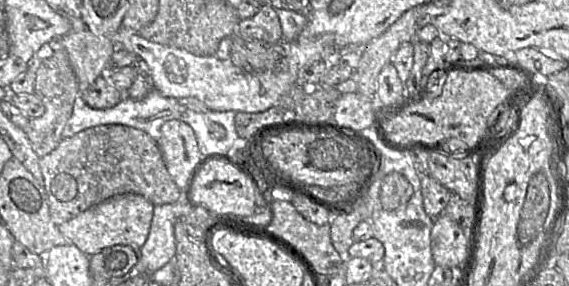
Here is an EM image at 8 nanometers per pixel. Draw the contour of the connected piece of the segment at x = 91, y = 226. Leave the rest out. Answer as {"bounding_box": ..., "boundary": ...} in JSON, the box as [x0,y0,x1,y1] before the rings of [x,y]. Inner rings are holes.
{"bounding_box":[58,194,154,256],"boundary":[[[120,194],[59,224],[58,229],[70,243],[88,256],[98,253],[103,248],[115,245],[141,247],[146,242],[150,231],[154,206],[142,195]]]}

